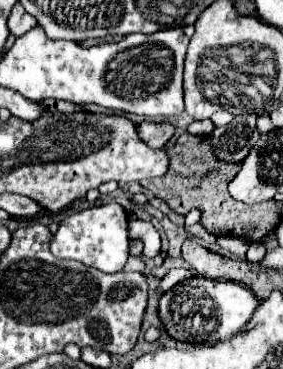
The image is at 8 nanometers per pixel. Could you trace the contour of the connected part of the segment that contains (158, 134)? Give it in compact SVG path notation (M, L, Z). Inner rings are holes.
M139 123L137 125L137 133L141 135L141 141L145 141L149 147L153 149L161 149L175 133L173 125L169 123Z

